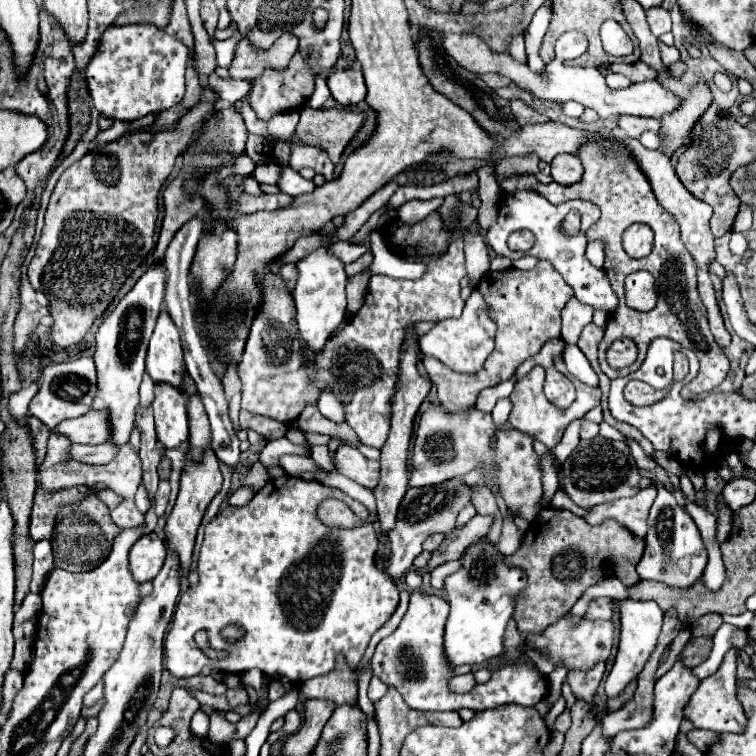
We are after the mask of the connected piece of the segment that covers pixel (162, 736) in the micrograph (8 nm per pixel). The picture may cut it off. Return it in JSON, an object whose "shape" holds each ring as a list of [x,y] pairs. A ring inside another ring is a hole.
{"shape":[[[169,727],[156,728],[156,736],[154,736],[154,742],[156,742],[158,746],[166,746],[166,744],[170,744],[173,738],[174,734],[171,728]]]}

